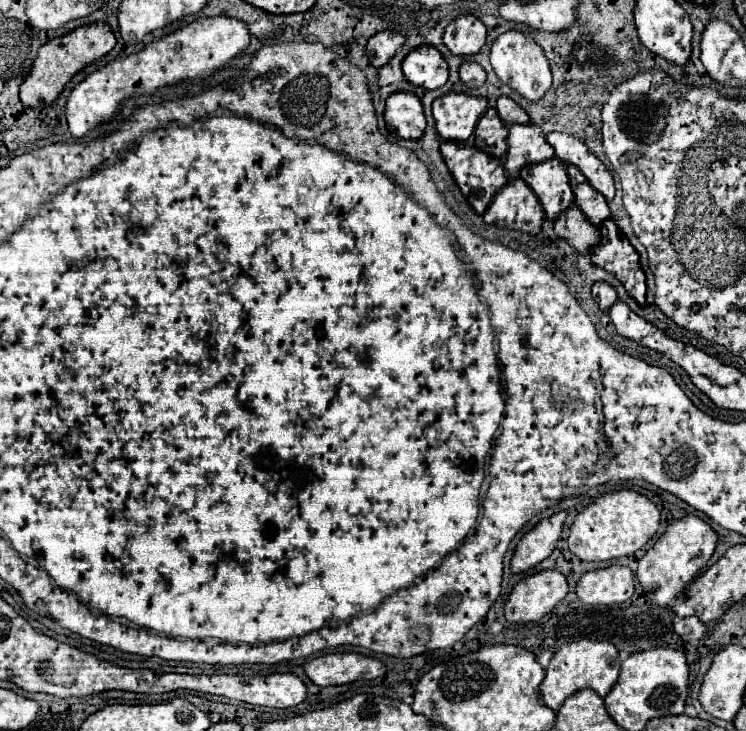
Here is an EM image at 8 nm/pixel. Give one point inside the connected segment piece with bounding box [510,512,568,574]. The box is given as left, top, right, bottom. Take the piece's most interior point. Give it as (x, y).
(538, 544)

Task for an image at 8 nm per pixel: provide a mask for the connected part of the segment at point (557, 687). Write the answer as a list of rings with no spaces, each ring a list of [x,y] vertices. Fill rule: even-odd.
[[[578,640],[578,642],[564,644],[554,654],[550,666],[546,668],[546,678],[540,684],[542,700],[548,704],[548,708],[558,710],[568,696],[584,688],[590,688],[604,698],[616,684],[618,674],[620,674],[620,658],[614,644],[596,642],[596,640]]]

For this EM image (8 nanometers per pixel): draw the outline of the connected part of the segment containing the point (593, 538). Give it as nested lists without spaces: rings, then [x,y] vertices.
[[[620,490],[598,498],[590,504],[572,524],[568,536],[568,548],[582,560],[608,562],[622,556],[630,556],[644,548],[660,528],[660,510],[654,502],[634,490]]]

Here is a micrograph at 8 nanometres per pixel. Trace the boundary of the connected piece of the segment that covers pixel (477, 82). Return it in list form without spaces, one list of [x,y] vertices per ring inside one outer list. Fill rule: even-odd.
[[[464,62],[460,66],[460,80],[468,88],[480,88],[486,82],[486,72],[476,62]]]

